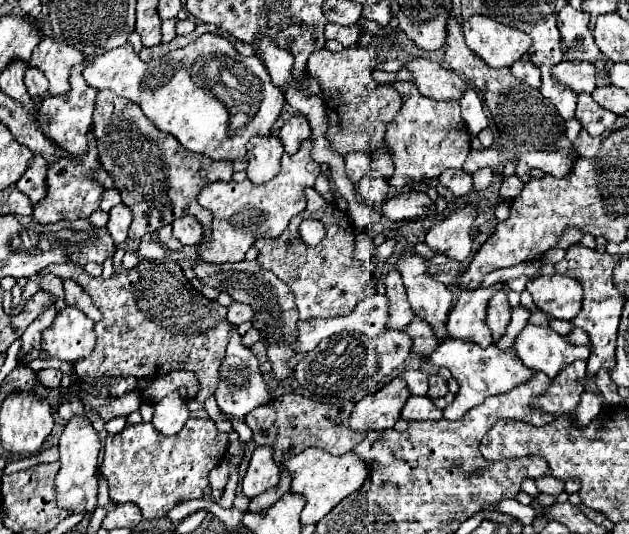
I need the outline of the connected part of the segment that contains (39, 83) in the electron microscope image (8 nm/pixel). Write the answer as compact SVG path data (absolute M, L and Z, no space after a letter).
M28 66L26 76L24 76L24 82L26 82L28 94L32 98L38 98L40 94L46 94L48 92L48 80L46 80L46 76L40 70L34 70L34 68Z

